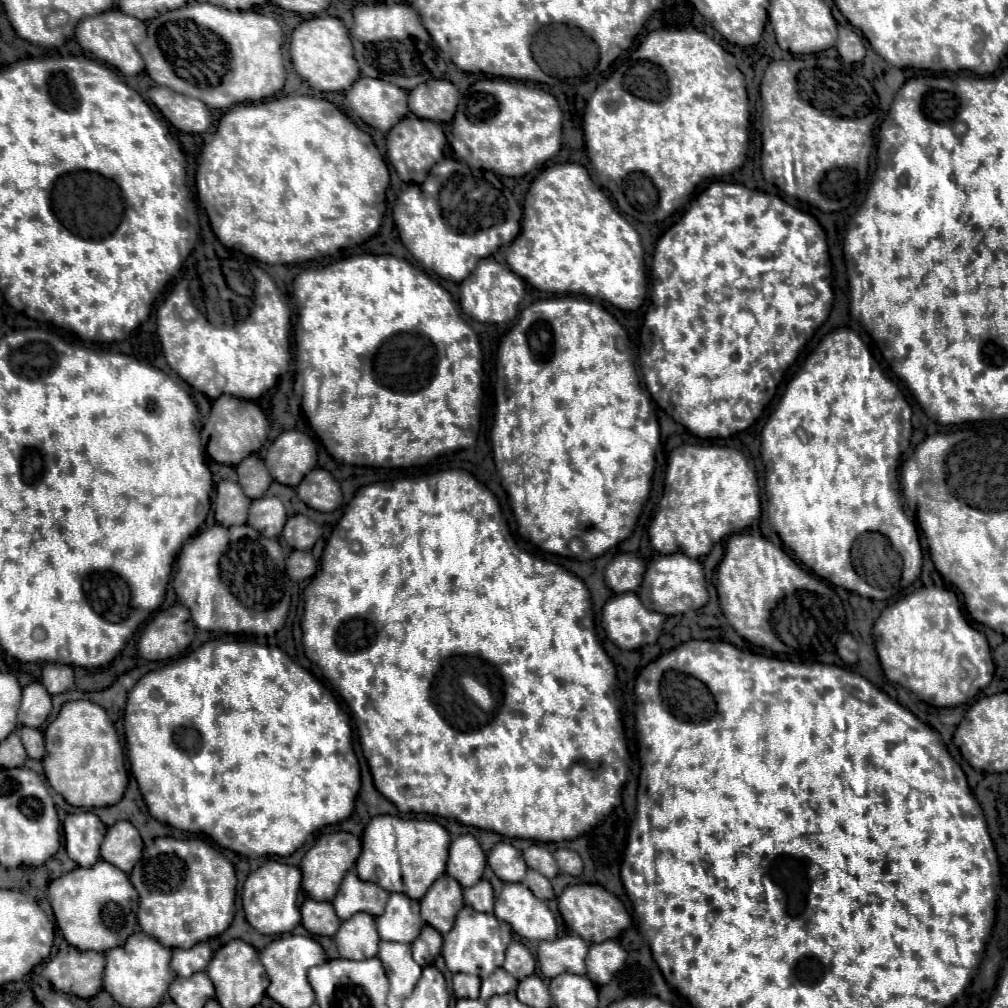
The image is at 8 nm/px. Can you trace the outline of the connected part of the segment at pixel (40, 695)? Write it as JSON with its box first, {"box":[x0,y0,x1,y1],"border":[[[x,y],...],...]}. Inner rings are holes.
{"box":[18,682,52,728],"border":[[[38,682],[28,684],[22,690],[22,704],[18,712],[18,722],[28,728],[40,728],[52,712],[52,700],[46,688]]]}

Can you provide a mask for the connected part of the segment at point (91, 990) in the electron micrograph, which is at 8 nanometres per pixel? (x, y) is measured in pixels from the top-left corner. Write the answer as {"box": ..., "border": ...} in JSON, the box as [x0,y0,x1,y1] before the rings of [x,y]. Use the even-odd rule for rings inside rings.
{"box":[42,946,104,998],"border":[[[72,946],[60,950],[42,970],[42,976],[64,994],[92,998],[102,990],[104,954],[80,952]]]}

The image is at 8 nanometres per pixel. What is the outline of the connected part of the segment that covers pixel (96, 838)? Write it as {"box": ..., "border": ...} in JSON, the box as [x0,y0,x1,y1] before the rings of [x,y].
{"box":[64,812,106,868],"border":[[[94,812],[70,814],[64,820],[64,838],[68,856],[82,868],[90,868],[100,860],[100,844],[106,826]]]}

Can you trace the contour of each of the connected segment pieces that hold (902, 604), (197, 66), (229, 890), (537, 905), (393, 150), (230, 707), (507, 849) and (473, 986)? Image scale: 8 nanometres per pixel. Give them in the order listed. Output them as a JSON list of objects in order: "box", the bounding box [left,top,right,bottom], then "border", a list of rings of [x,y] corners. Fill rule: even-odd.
[{"box":[872,586,994,708],"border":[[[923,586],[920,590],[904,596],[896,604],[882,610],[878,622],[874,624],[872,636],[876,644],[876,652],[882,664],[882,670],[890,682],[896,682],[914,694],[926,704],[936,708],[944,706],[960,706],[974,698],[982,688],[986,688],[994,674],[994,664],[990,658],[988,640],[966,620],[963,606],[956,598],[956,592],[945,586]]]},{"box":[140,2,286,110],"border":[[[190,2],[178,10],[160,14],[146,22],[148,38],[140,46],[150,78],[174,92],[192,96],[208,104],[208,108],[224,110],[240,102],[258,102],[274,96],[282,90],[286,70],[282,62],[282,28],[272,16],[264,16],[254,10],[230,12],[210,2]]]},{"box":[130,838,236,948],"border":[[[156,838],[130,874],[140,894],[138,924],[166,948],[190,948],[222,934],[234,918],[236,874],[232,864],[208,842]]]},{"box":[494,884,556,940],"border":[[[504,884],[504,890],[496,898],[494,904],[494,916],[498,920],[504,920],[514,934],[526,938],[526,940],[554,940],[556,938],[556,920],[546,906],[546,902],[538,900],[524,884]]]},{"box":[386,114,446,182],"border":[[[408,114],[404,120],[400,120],[386,138],[386,146],[388,146],[388,160],[394,166],[394,170],[398,172],[398,176],[404,182],[424,182],[426,174],[430,172],[430,168],[442,160],[442,150],[444,150],[444,142],[446,136],[442,132],[442,126],[438,122],[432,120],[422,120],[414,114]]]},{"box":[124,640,360,858],"border":[[[210,640],[185,656],[172,659],[162,667],[144,674],[136,686],[128,692],[124,708],[124,732],[128,746],[130,770],[140,786],[144,802],[150,814],[176,830],[190,834],[204,834],[218,846],[236,854],[258,856],[282,856],[288,858],[296,852],[310,834],[316,830],[346,820],[354,810],[354,800],[360,790],[360,768],[352,750],[350,718],[340,710],[330,690],[316,680],[313,674],[296,664],[286,652],[278,647],[260,645],[248,641]]]},{"box":[488,842,528,882],"border":[[[498,842],[492,848],[488,854],[488,864],[502,882],[522,882],[528,870],[522,852],[506,842]]]},{"box":[452,974,480,998],"border":[[[454,974],[452,990],[456,998],[478,998],[480,994],[480,978],[472,974]]]}]

